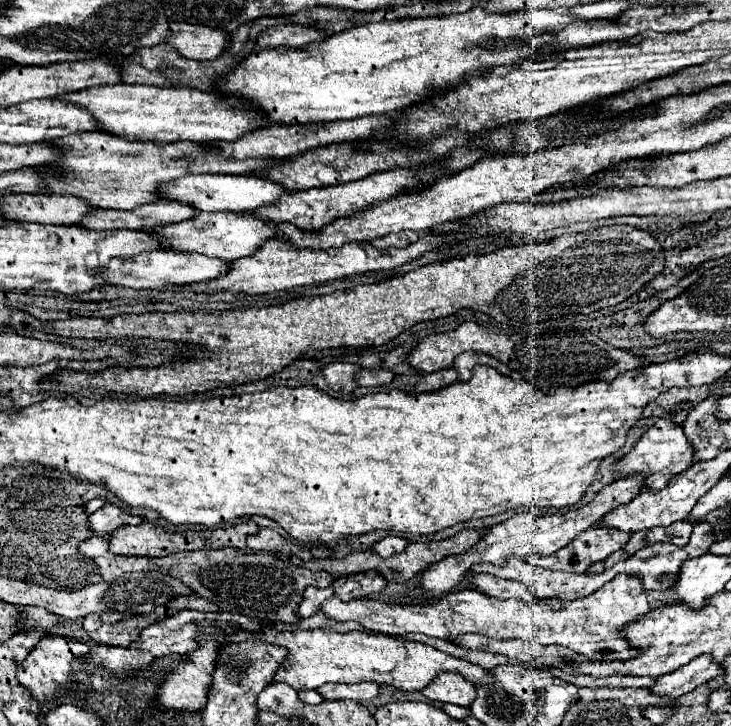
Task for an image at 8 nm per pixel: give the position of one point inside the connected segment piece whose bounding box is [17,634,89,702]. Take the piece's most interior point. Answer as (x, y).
(47, 668)

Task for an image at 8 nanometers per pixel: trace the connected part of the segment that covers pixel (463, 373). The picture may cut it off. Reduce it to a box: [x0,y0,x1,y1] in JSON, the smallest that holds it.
[455,352,495,380]

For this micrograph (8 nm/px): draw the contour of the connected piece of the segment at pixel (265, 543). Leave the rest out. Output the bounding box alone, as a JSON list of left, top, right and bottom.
[247,528,287,552]

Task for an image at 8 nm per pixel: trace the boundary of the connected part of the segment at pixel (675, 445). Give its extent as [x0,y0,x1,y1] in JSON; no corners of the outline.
[615,420,693,490]

